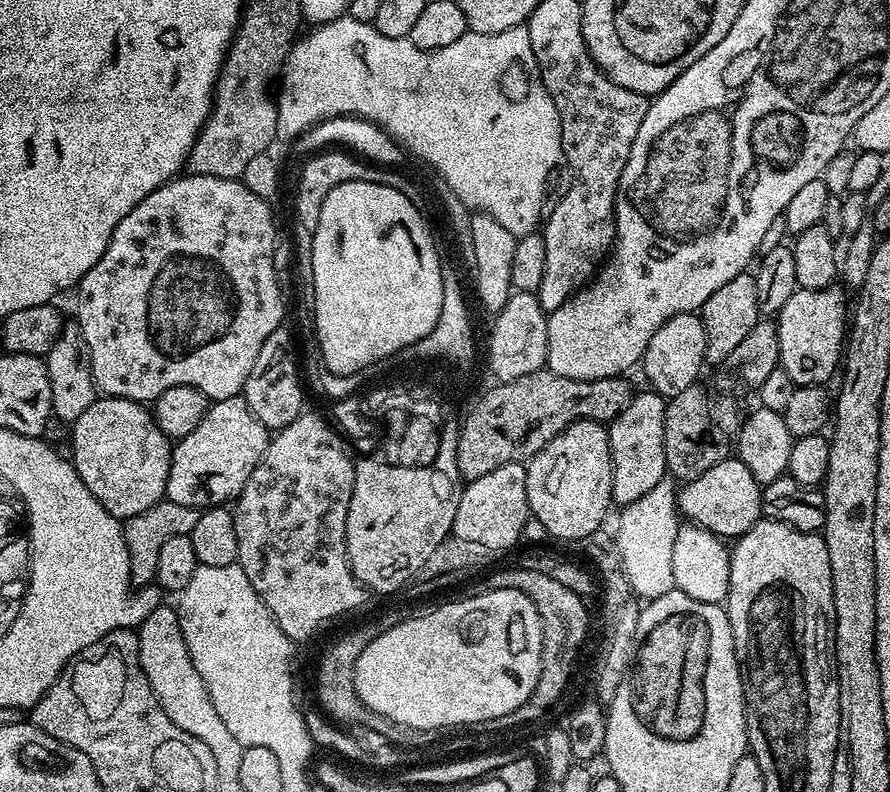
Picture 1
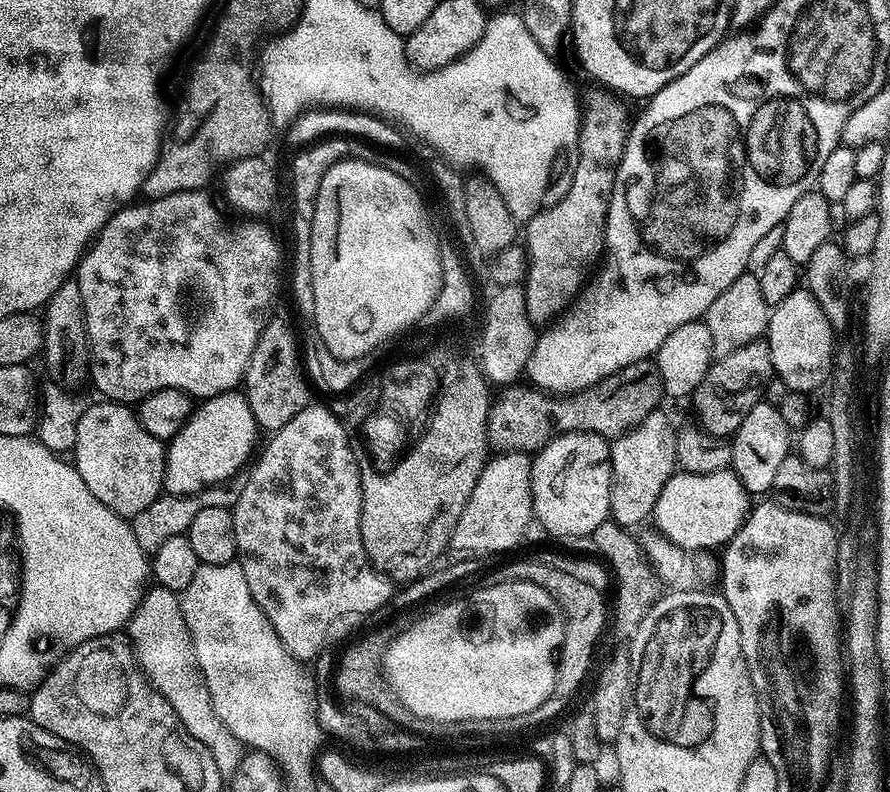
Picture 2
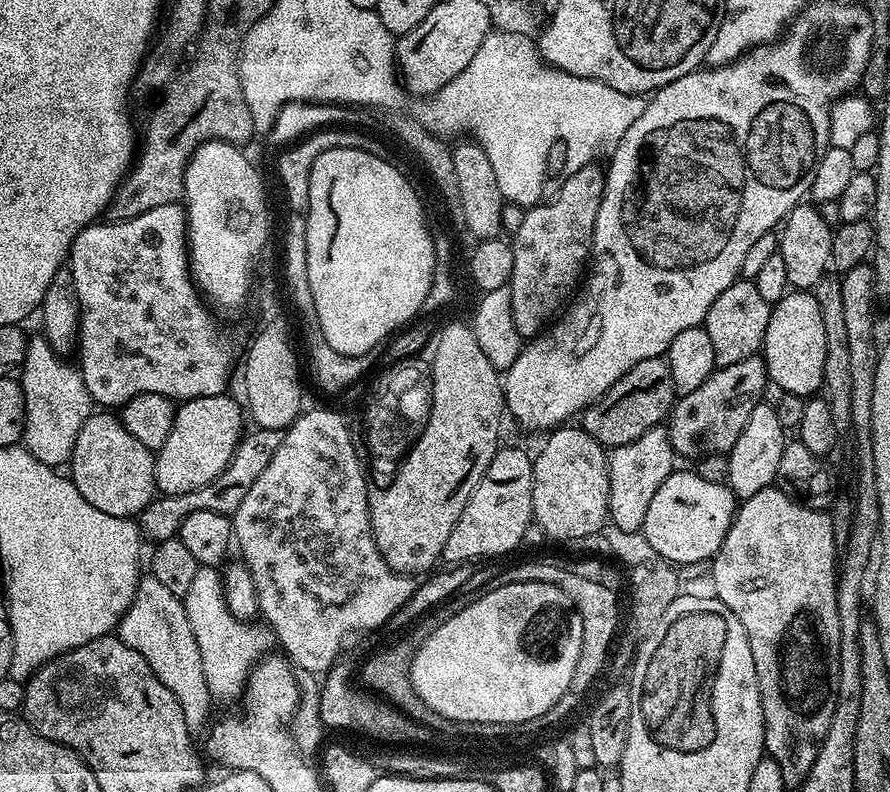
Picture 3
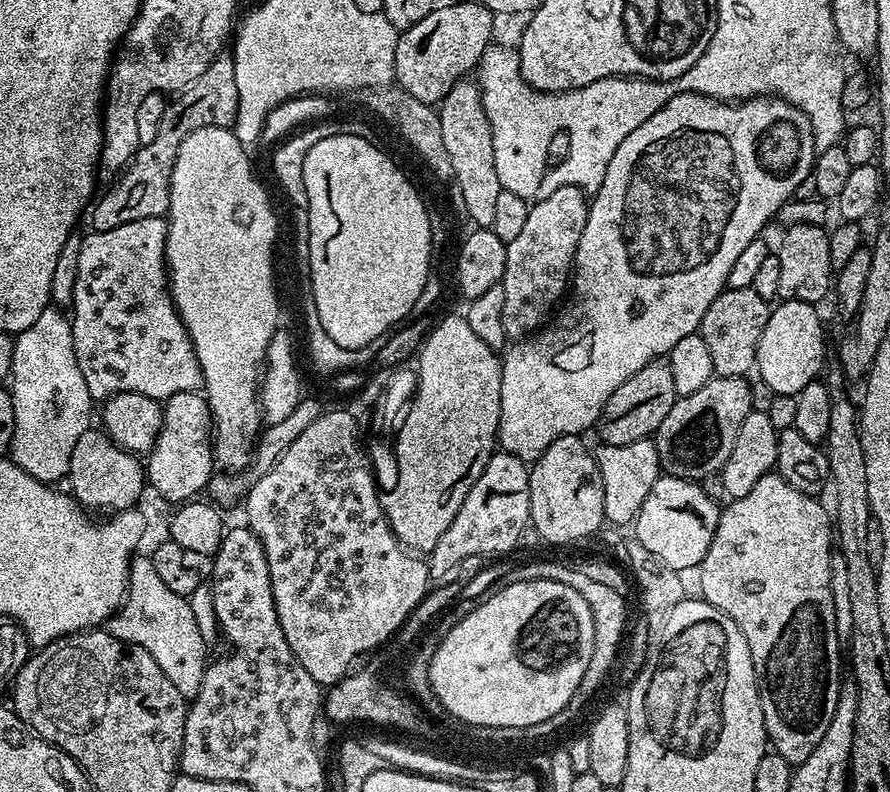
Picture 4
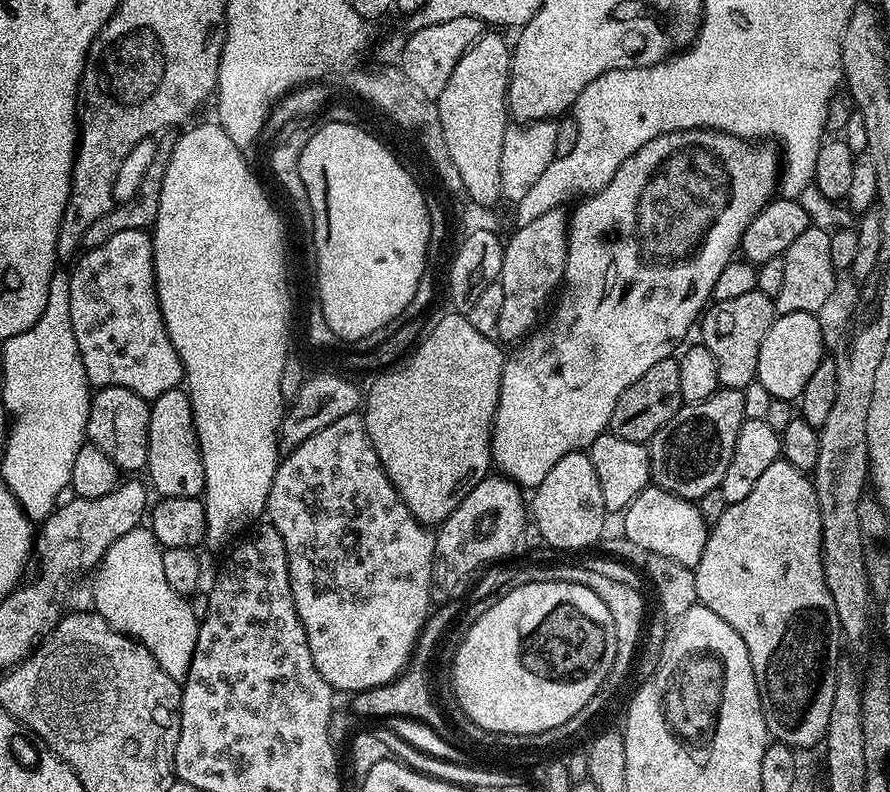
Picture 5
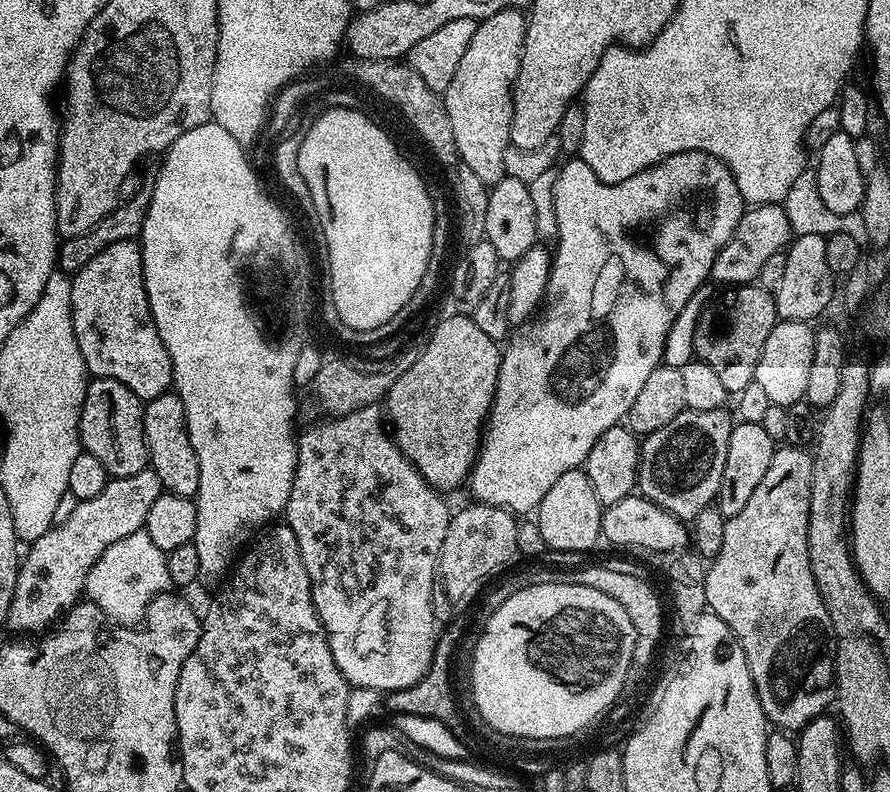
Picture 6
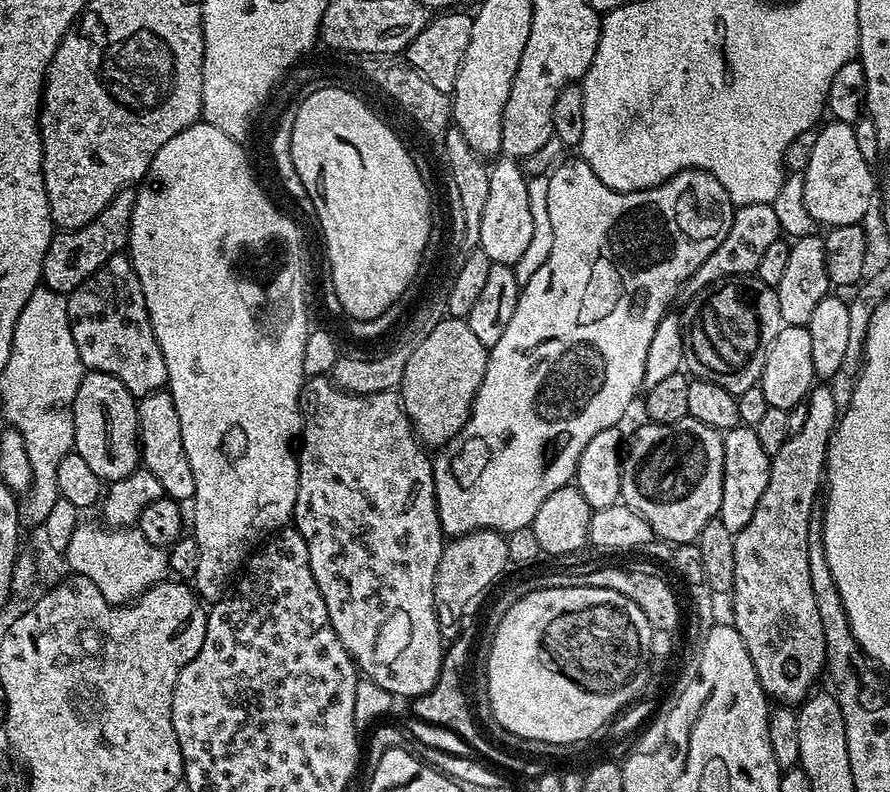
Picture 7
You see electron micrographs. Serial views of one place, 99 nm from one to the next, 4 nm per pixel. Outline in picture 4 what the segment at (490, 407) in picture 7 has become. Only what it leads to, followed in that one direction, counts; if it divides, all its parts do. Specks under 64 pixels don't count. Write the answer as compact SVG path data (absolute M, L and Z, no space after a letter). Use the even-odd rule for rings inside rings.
M677 92L653 116L646 118L646 122L642 122L642 126L638 126L638 130L631 132L622 146L614 150L614 158L610 158L606 166L606 178L602 178L602 186L591 197L586 230L582 230L576 251L572 305L556 321L553 319L527 338L517 339L513 343L516 345L503 353L499 447L511 456L517 456L519 460L534 462L560 436L580 436L591 424L593 427L604 412L610 394L614 394L614 390L618 390L618 386L622 386L626 378L642 370L642 366L646 366L651 360L667 357L670 349L678 346L682 338L693 335L699 329L706 310L710 310L710 302L714 302L714 298L718 298L718 294L724 291L730 266L734 266L738 254L742 254L742 250L746 250L746 246L750 246L750 242L763 233L760 231L767 226L768 219L771 216L773 219L783 204L793 199L804 183L809 183L817 155L816 139L808 115L795 104L768 94L735 104L699 96L696 92Z

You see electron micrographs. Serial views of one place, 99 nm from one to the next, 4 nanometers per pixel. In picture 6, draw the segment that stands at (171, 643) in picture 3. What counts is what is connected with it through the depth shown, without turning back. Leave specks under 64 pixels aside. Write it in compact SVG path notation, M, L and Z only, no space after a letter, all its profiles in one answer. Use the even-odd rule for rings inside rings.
M141 530L126 534L126 538L114 542L114 546L110 546L104 551L102 558L94 562L84 583L83 595L91 603L98 605L112 623L136 626L148 613L150 602L154 602L154 598L172 587L168 553L158 550L158 546L154 546L154 541L150 539L150 534Z

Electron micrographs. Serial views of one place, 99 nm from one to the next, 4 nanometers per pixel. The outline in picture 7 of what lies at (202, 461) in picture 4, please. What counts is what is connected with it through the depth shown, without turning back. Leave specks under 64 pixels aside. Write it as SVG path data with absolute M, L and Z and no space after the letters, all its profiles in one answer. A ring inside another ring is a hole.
M161 390L139 397L136 405L140 423L140 459L143 467L158 482L162 482L164 496L177 502L191 501L196 494L194 470L190 470L190 458L186 458L186 446L182 446L182 422L178 422L178 410L174 410L171 392Z

